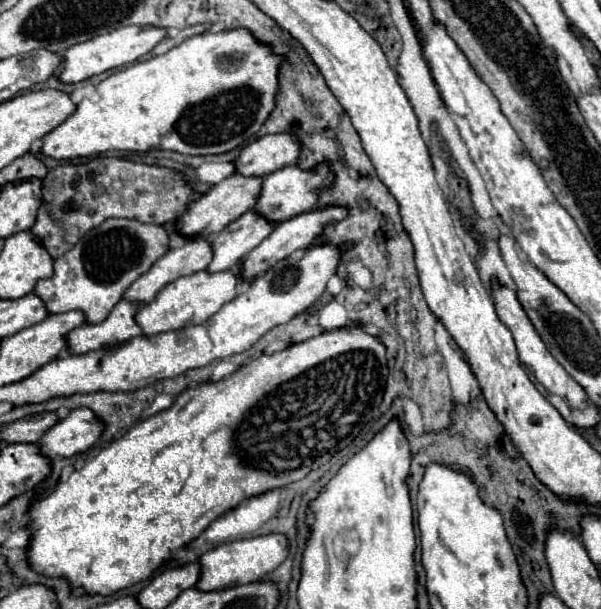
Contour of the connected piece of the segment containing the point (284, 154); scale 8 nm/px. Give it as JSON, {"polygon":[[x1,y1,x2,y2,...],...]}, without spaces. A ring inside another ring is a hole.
{"polygon":[[264,135,240,151,234,159,234,167,236,173,244,177,264,177,270,171,294,165,298,155,300,143,292,135]]}

